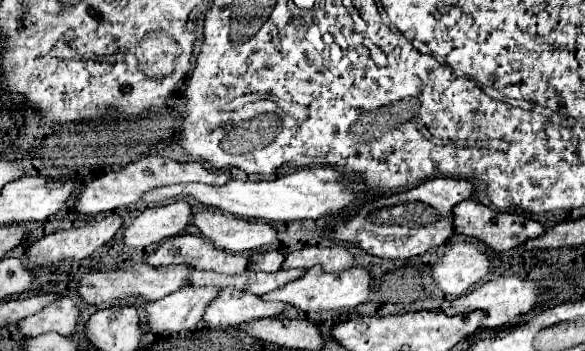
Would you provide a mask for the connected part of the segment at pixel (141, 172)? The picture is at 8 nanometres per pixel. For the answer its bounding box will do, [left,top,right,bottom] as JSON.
[74,156,228,216]

